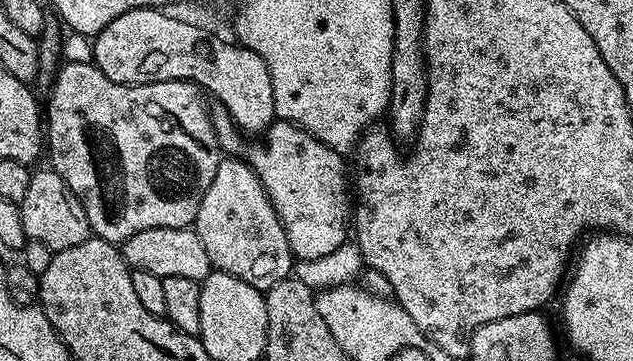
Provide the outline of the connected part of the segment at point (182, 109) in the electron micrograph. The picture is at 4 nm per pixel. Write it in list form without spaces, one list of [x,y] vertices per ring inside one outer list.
[[[77,60],[74,64],[62,63],[57,69],[55,83],[52,85],[53,93],[49,96],[49,112],[47,108],[47,156],[52,171],[57,172],[71,186],[71,190],[83,202],[83,210],[87,210],[87,222],[92,235],[98,240],[105,240],[109,244],[122,245],[131,234],[139,234],[139,230],[151,230],[152,228],[187,228],[196,221],[199,202],[203,194],[207,194],[207,186],[211,186],[211,178],[215,178],[215,170],[223,158],[220,147],[212,143],[204,144],[201,140],[214,141],[216,136],[213,123],[209,117],[209,108],[205,104],[206,97],[202,89],[192,84],[190,80],[168,80],[167,82],[151,82],[150,84],[120,84],[111,82],[103,70],[99,70],[92,62]]]

